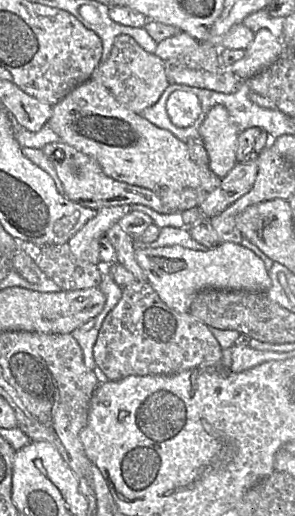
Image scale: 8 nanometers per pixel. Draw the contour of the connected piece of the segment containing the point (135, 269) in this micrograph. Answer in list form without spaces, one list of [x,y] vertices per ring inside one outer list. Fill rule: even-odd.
[[[118,222],[107,231],[105,237],[115,249],[117,263],[131,272],[136,281],[148,283],[146,275],[135,259],[136,243],[130,235],[124,232]]]

